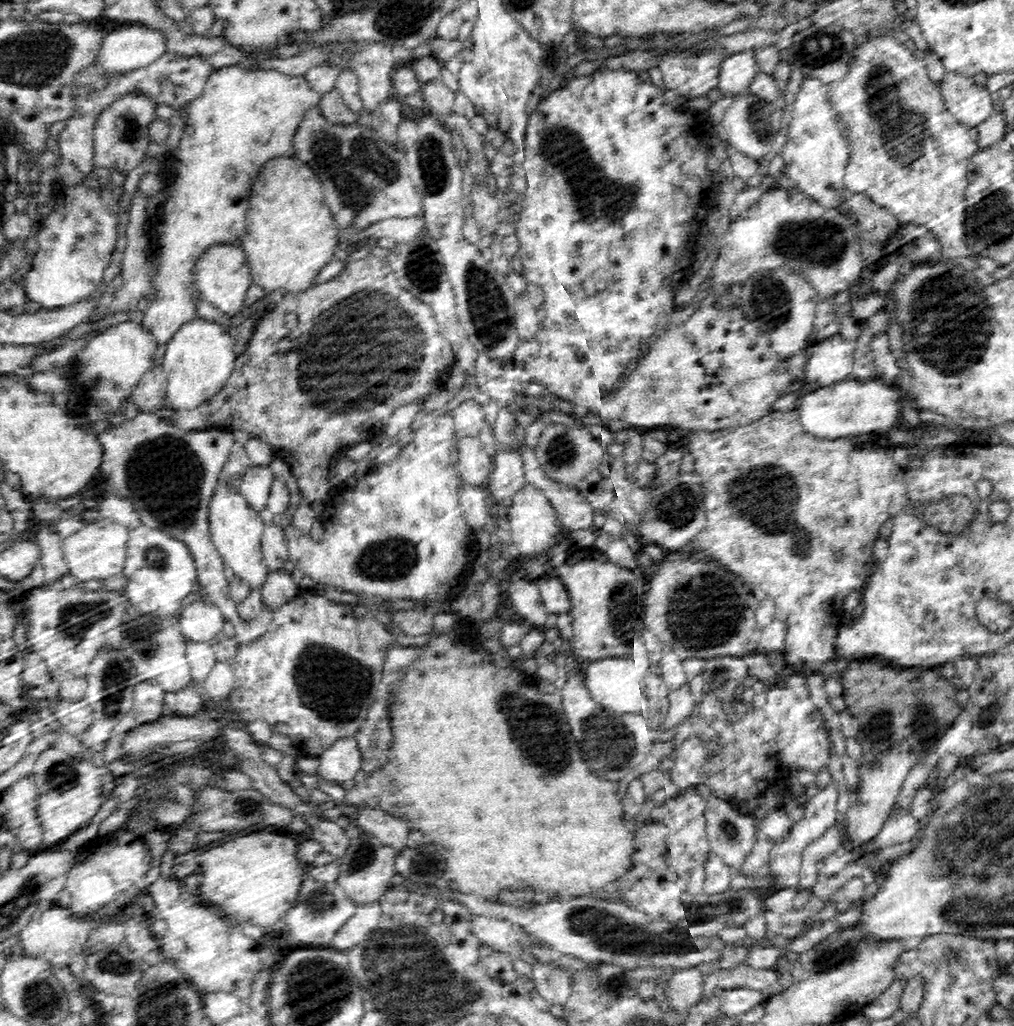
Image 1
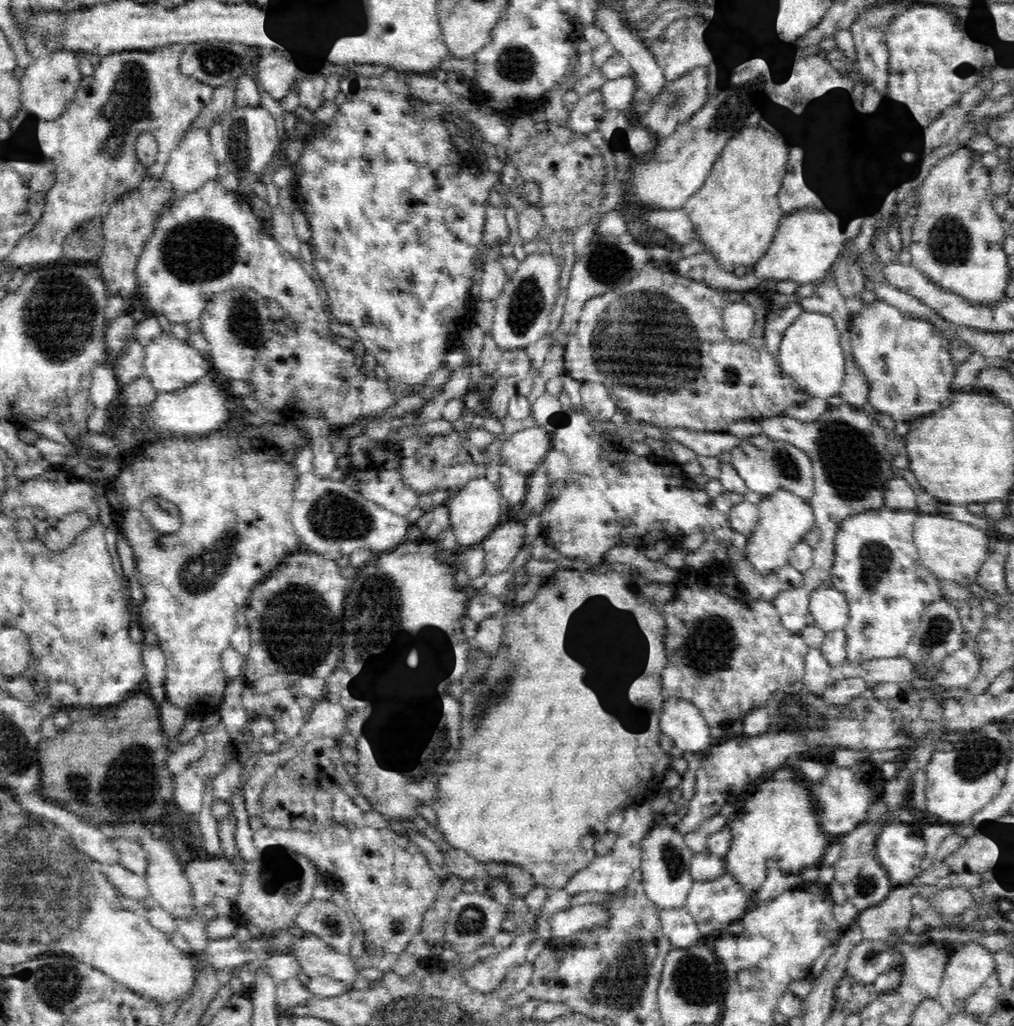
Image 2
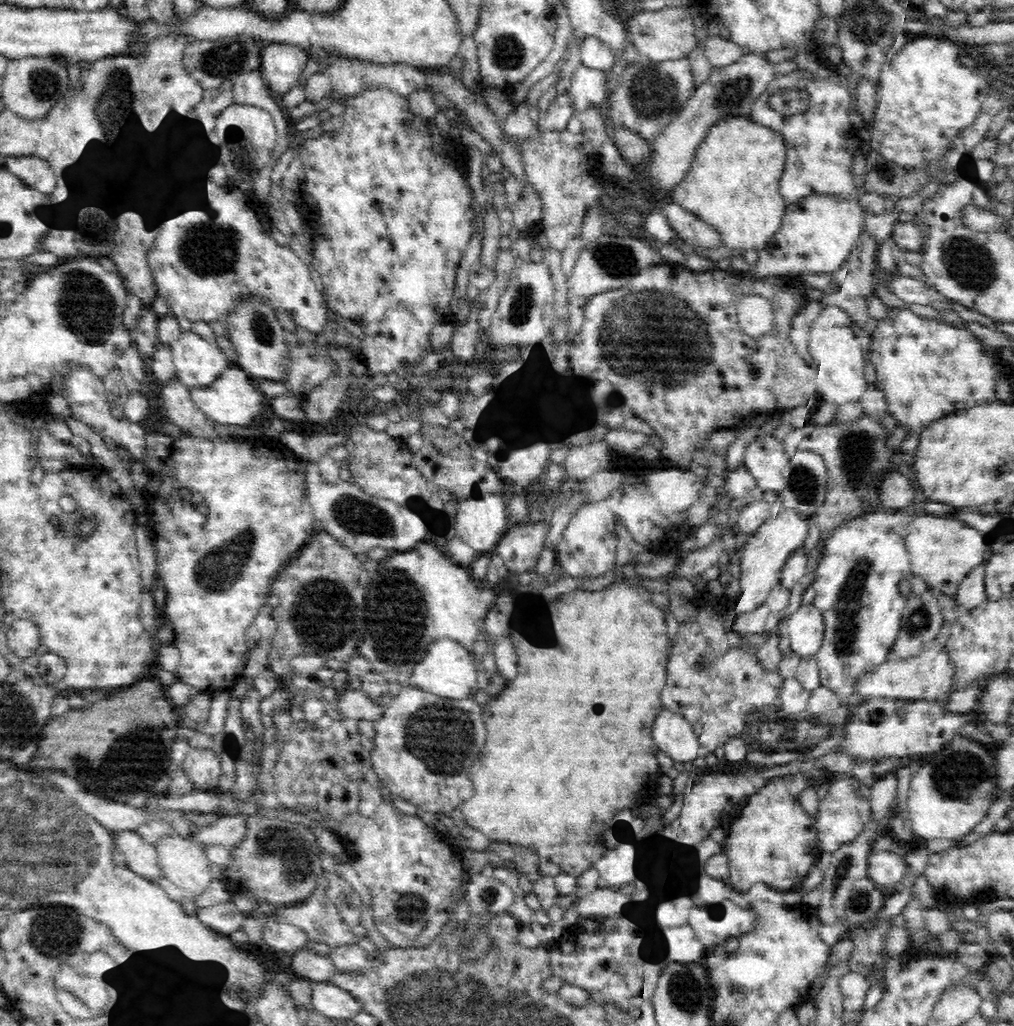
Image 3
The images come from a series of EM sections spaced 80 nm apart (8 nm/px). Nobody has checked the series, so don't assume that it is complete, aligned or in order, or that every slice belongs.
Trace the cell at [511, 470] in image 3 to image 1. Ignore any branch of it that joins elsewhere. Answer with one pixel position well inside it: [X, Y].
[474, 464]

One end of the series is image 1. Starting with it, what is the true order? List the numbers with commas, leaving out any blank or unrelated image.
1, 2, 3

